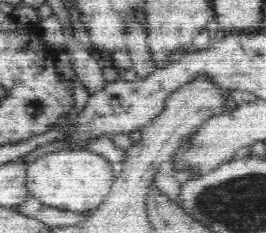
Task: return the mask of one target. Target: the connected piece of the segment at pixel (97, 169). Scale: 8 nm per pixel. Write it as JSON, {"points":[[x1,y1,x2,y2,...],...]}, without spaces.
{"points":[[62,149,28,164,26,186,29,194,46,206,82,213,106,200,116,173,117,166,88,149]]}

